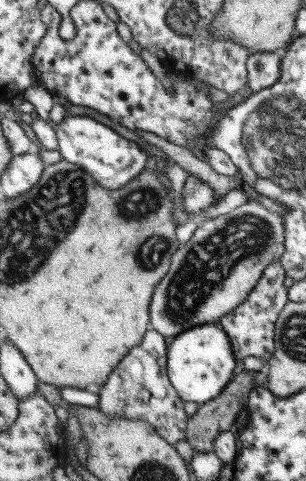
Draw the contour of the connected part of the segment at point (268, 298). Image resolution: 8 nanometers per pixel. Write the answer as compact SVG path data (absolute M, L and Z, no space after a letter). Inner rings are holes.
M279 259L264 270L263 277L255 289L251 291L249 298L235 311L217 321L227 332L229 340L233 344L233 354L237 360L243 362L249 356L257 356L257 358L263 358L269 363L269 360L273 358L277 347L277 321L290 301L288 298L289 288L285 286L285 280L287 280L287 271Z

